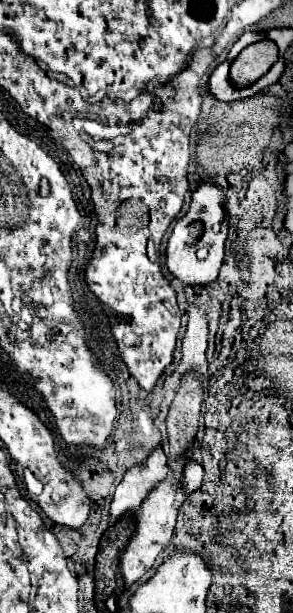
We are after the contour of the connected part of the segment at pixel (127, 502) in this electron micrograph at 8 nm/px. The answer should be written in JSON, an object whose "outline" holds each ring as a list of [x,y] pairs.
{"outline":[[[159,446],[147,456],[147,460],[141,466],[133,466],[125,472],[121,484],[115,490],[109,516],[117,520],[125,514],[135,514],[153,490],[153,486],[163,482],[169,476],[169,472],[171,470],[167,466],[167,456]]]}

